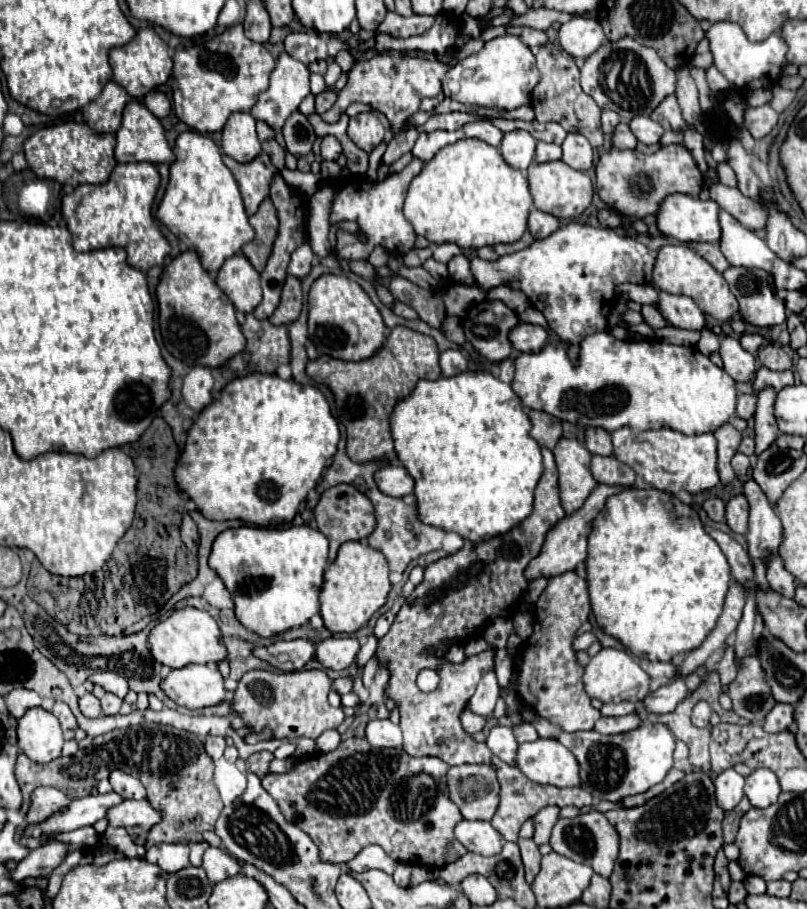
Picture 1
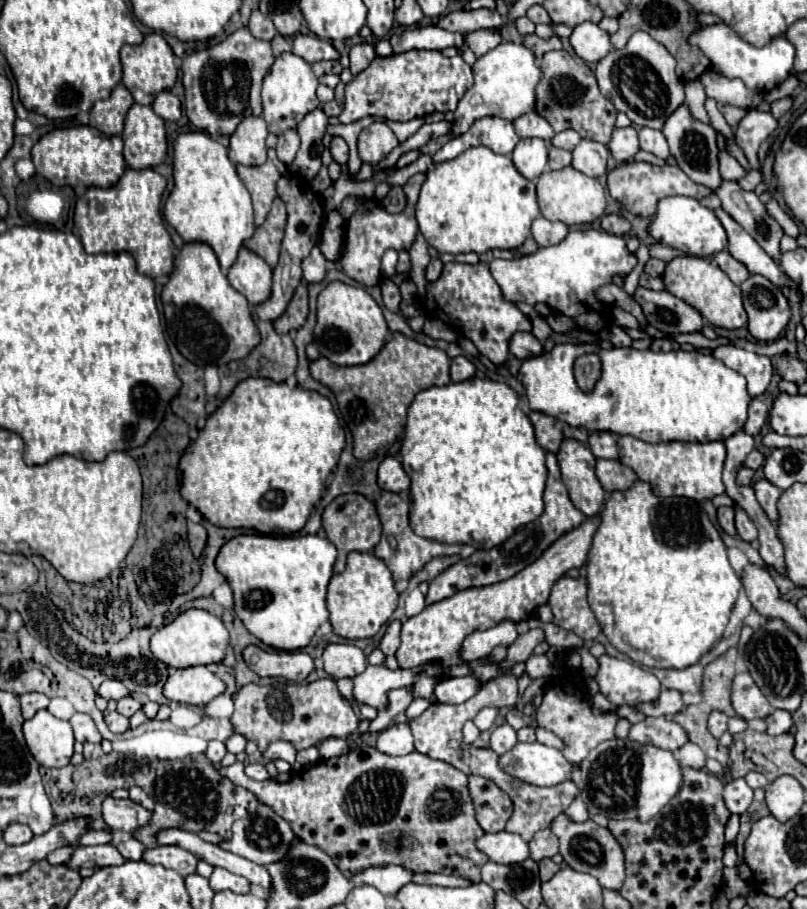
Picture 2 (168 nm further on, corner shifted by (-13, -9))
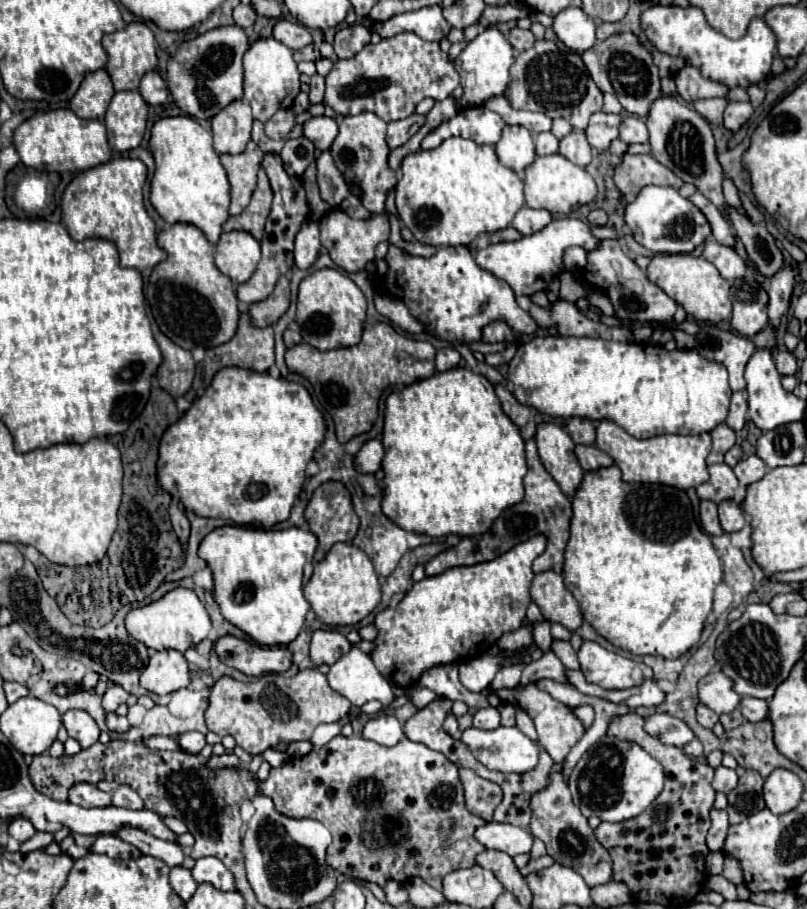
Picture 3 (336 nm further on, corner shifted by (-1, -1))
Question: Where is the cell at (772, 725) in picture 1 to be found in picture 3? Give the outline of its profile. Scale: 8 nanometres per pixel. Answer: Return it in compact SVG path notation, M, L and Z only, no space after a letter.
M744 696L740 700L740 710L742 710L742 716L750 722L760 722L768 716L768 704L766 700L760 700L760 698Z

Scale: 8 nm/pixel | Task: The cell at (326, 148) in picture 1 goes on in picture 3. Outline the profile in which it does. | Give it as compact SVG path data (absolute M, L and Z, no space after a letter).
M316 116L310 118L308 122L304 122L302 126L302 134L318 148L318 150L328 150L330 144L334 142L336 134L338 134L338 124L334 118L328 116Z

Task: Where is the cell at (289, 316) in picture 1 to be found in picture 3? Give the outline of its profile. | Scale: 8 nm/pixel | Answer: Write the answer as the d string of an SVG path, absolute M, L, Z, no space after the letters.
M280 276L272 296L268 296L268 300L260 300L256 304L250 304L248 312L252 318L252 326L264 328L264 326L272 326L278 322L278 318L288 310L290 306L290 282L286 276Z

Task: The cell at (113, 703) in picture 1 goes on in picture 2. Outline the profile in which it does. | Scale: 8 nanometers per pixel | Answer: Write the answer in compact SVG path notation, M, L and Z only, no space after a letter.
M128 696L128 698L122 698L120 702L118 702L118 712L122 714L122 716L126 716L126 718L130 718L136 710L140 710L142 708L142 702L138 702L136 698L132 698L132 696Z

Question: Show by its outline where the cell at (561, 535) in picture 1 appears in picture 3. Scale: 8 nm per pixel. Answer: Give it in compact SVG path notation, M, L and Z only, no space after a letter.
M538 534L490 562L456 566L414 582L396 608L386 608L374 618L378 636L370 658L384 680L398 688L410 688L420 680L424 670L480 656L502 634L518 630L532 602L528 592L534 578L532 562L544 548L546 538Z

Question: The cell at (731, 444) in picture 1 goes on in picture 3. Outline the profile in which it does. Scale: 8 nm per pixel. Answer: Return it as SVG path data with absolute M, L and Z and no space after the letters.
M718 424L712 432L712 450L708 454L706 460L724 460L724 454L734 446L736 442L736 434L734 430L730 430L726 424Z

